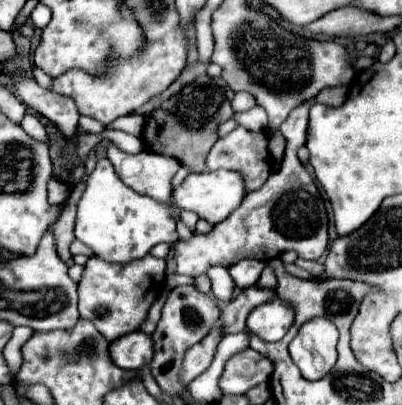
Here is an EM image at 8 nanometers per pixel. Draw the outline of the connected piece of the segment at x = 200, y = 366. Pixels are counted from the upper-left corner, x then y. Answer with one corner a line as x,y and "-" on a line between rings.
214,328
202,342
192,346
184,356
184,370
180,374
180,382
190,384
196,376
206,372
206,368
212,364
216,348
220,340
224,338
224,332
220,328

